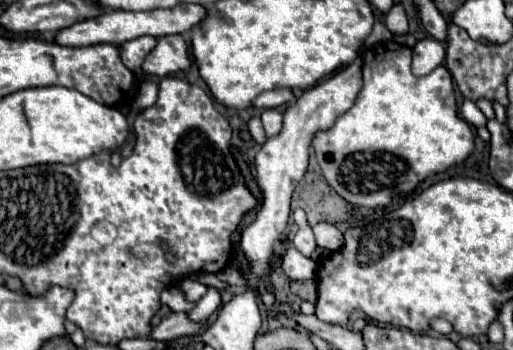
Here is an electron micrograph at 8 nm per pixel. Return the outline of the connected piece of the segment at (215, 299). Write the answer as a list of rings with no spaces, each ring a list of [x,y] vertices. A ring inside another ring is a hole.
[[[209,288],[209,292],[191,310],[191,320],[207,320],[221,304],[223,304],[221,292],[217,288]]]

